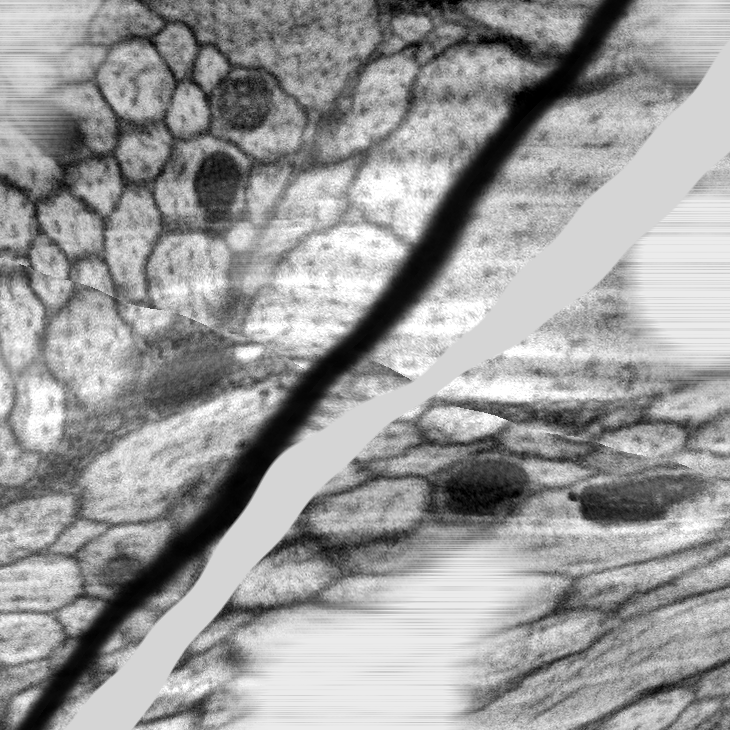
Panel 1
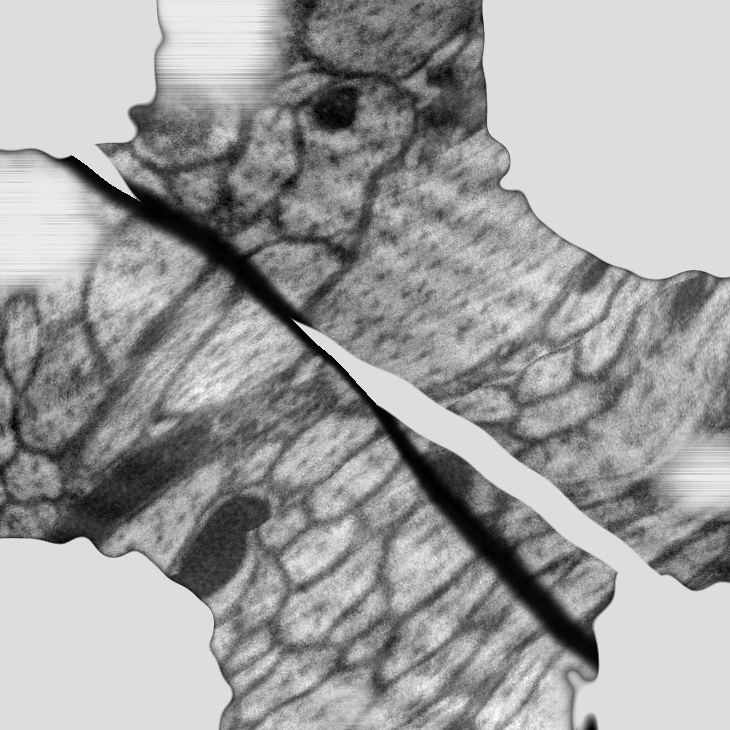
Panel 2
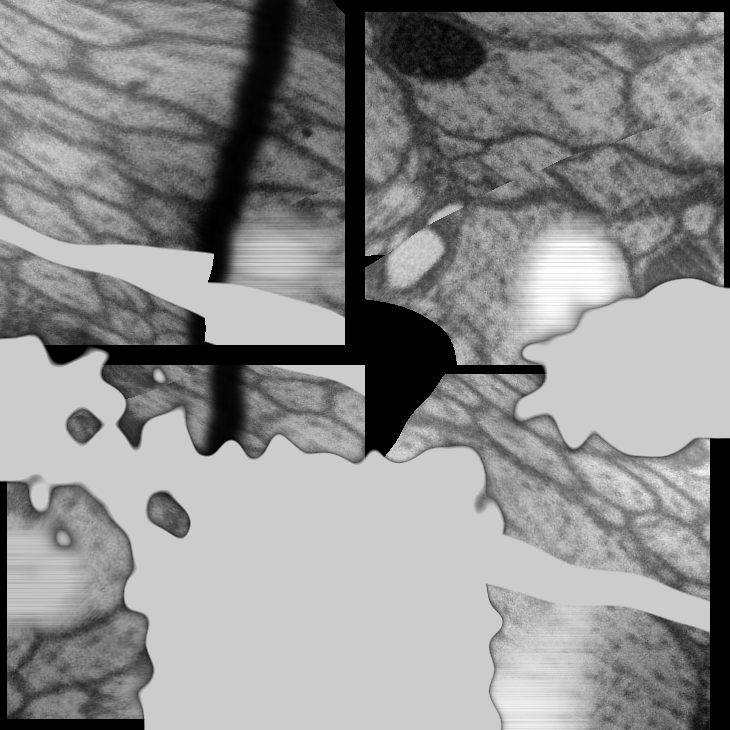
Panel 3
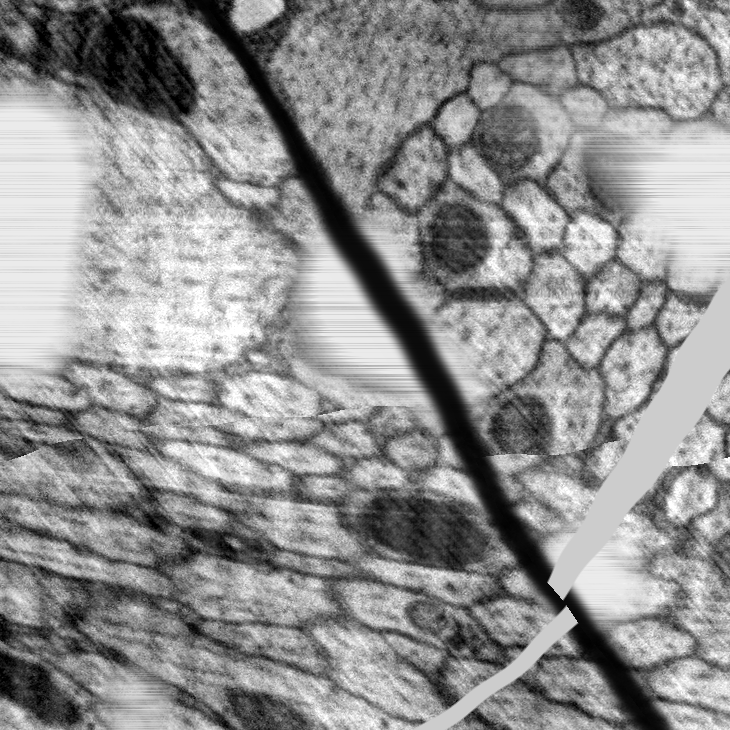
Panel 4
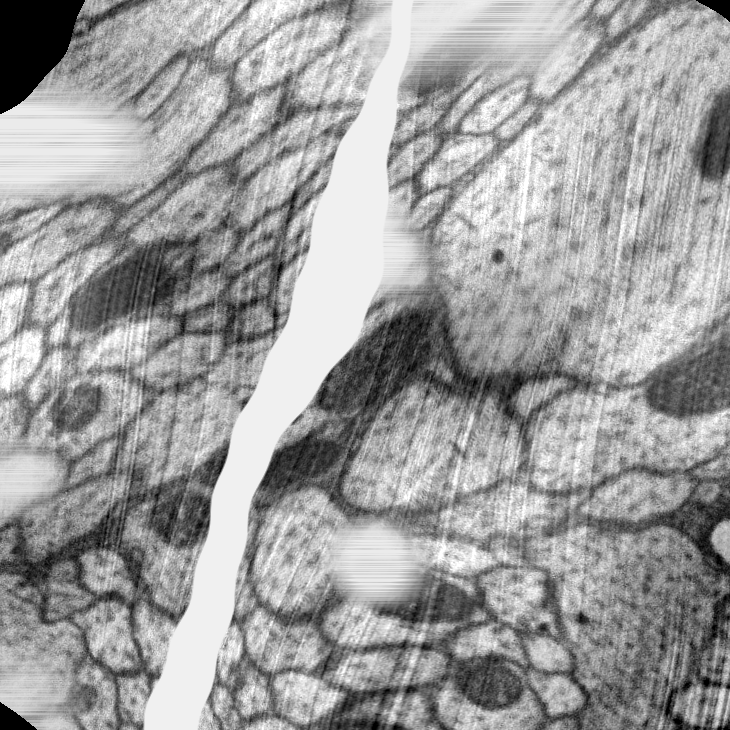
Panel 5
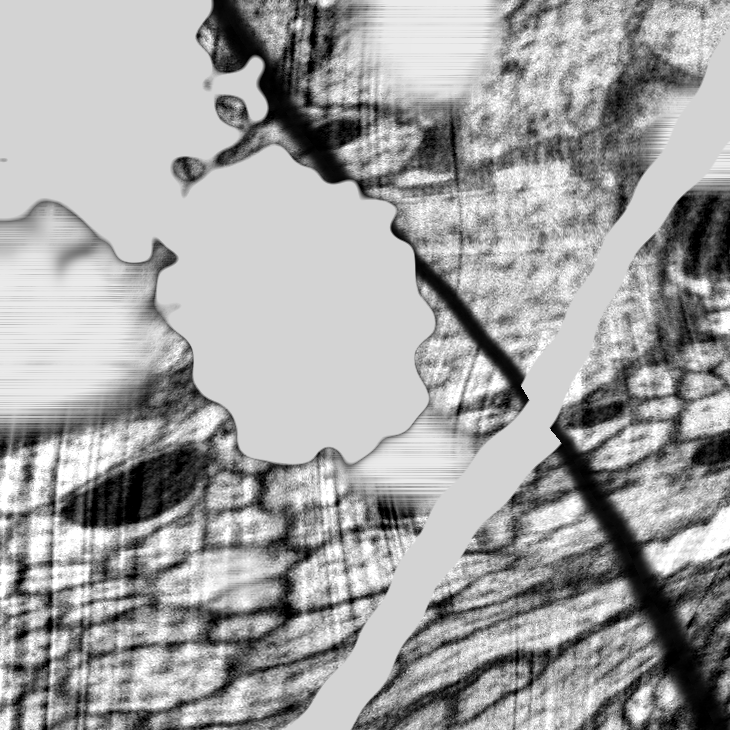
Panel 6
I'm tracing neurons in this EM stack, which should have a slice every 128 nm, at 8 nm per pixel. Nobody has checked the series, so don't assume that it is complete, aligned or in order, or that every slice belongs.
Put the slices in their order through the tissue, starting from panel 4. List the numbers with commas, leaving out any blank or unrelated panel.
4, 5, 3, 1, 2, 6

